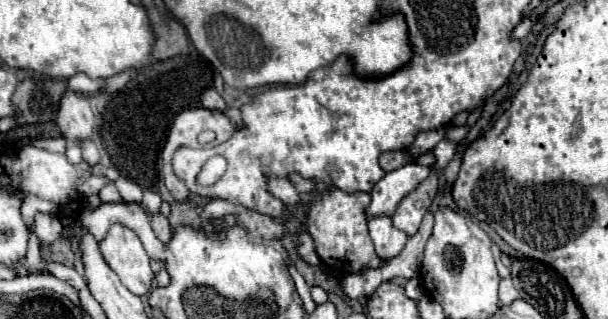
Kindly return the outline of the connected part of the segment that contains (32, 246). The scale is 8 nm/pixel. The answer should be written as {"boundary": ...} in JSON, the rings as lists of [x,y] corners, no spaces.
{"boundary":[[[29,229],[29,245],[27,245],[27,267],[21,269],[21,275],[27,275],[39,267],[43,267],[43,261],[39,259],[39,251],[37,251],[37,233],[33,229]]]}

